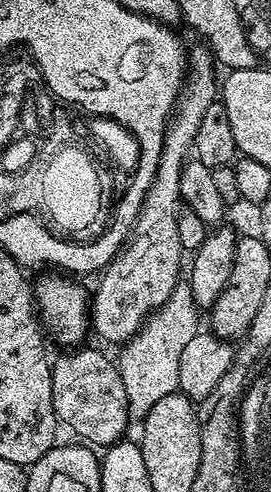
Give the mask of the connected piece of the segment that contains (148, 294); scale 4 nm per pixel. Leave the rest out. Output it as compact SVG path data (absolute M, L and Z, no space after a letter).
M200 46L194 50L192 48L188 54L186 80L174 98L173 112L165 129L164 147L152 185L144 197L125 246L117 252L117 258L112 259L108 267L104 268L100 276L102 279L97 283L97 292L91 295L92 330L97 330L98 337L109 343L124 345L134 338L153 312L169 300L183 275L183 250L178 225L183 205L182 169L192 154L195 134L199 131L203 114L219 95L219 83L215 81L217 67L212 50Z

